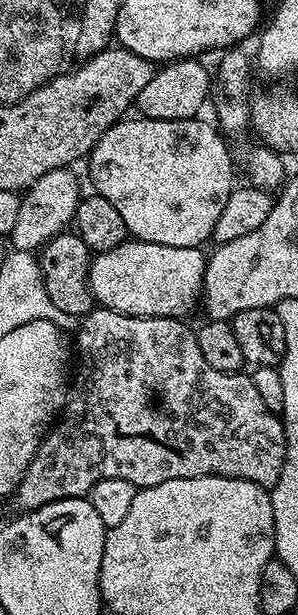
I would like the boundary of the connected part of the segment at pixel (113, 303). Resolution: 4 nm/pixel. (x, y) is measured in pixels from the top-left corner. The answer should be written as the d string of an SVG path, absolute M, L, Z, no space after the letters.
M138 239L122 241L113 251L94 254L91 258L89 283L91 294L104 309L112 309L130 317L178 317L186 318L191 308L196 308L203 291L203 276L207 270L205 253L196 247L165 247L161 243L149 243Z

